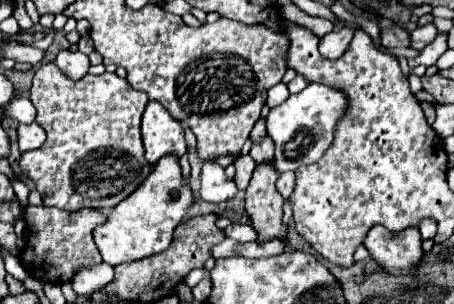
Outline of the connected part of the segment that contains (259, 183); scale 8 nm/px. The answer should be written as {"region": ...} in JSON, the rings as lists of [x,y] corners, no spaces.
{"region":[[[271,163],[257,165],[251,183],[247,187],[247,213],[253,229],[257,231],[257,243],[279,239],[287,243],[287,227],[283,225],[283,197],[279,195],[275,181],[279,173]]]}

